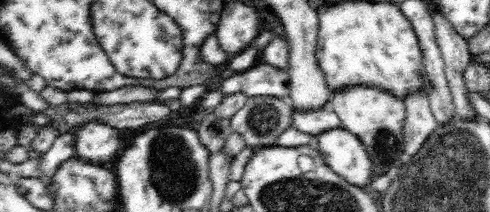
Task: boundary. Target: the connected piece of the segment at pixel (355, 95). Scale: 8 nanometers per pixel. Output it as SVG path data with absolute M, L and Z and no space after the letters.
M348 84L336 88L330 98L330 106L341 119L341 128L359 137L365 144L373 161L373 174L384 174L391 165L399 163L398 157L404 152L404 120L406 108L401 97L375 86Z

